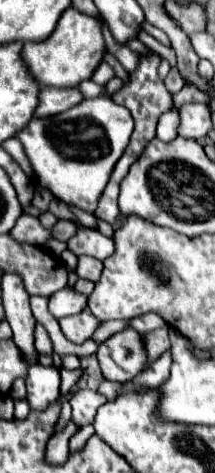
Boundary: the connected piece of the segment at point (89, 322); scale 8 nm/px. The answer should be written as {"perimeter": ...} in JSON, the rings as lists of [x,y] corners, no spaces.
{"perimeter":[[[78,313],[78,315],[72,315],[72,317],[62,317],[60,319],[60,327],[62,327],[62,333],[66,335],[66,339],[70,339],[72,343],[84,343],[88,337],[92,337],[94,329],[98,327],[98,319],[90,313]]]}

